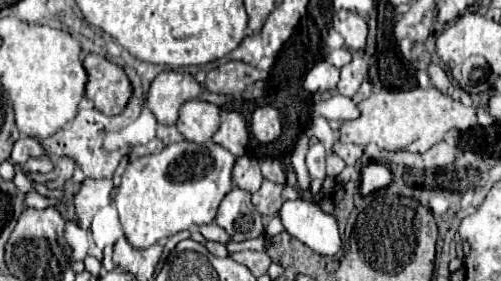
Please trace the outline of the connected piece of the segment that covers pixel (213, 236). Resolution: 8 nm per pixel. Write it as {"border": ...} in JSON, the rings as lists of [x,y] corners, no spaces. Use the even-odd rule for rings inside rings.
{"border":[[[209,222],[209,224],[203,224],[199,226],[199,232],[207,238],[207,240],[213,240],[213,242],[219,242],[223,246],[229,244],[229,234],[217,224],[217,222]]]}

